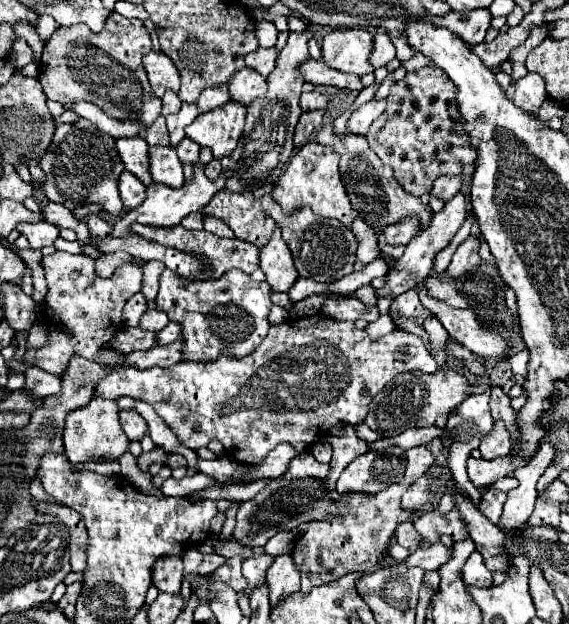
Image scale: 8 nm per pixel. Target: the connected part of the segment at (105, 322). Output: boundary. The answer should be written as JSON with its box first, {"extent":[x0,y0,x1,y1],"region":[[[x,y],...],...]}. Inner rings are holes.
{"extent":[24,252,142,376],"region":[[[54,252],[50,256],[44,256],[42,266],[46,270],[46,280],[48,280],[48,294],[44,298],[44,307],[42,315],[43,321],[46,321],[48,331],[48,346],[40,346],[36,350],[26,350],[24,362],[30,362],[32,366],[38,366],[54,376],[62,376],[68,368],[68,362],[72,356],[82,356],[92,362],[102,364],[108,368],[108,338],[114,336],[114,326],[116,322],[122,322],[122,308],[130,296],[140,292],[142,288],[142,268],[134,266],[130,262],[122,264],[116,268],[116,272],[110,278],[98,278],[94,274],[94,260],[82,254],[68,254],[68,252]]]}

